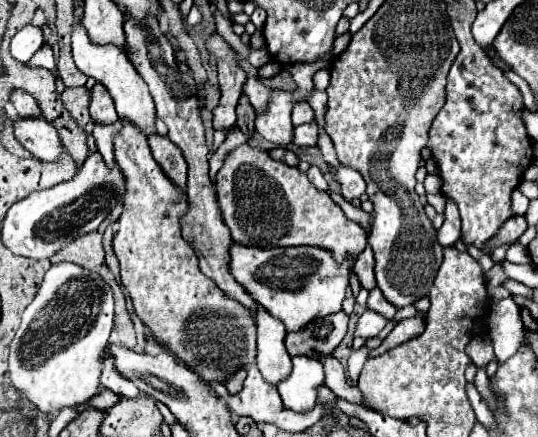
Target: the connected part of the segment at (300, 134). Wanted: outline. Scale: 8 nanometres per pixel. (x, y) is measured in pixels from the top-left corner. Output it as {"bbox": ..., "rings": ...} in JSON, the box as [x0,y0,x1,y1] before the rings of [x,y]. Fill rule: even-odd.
{"bbox":[294,122,318,146],"rings":[[[314,122],[300,124],[294,128],[294,144],[298,146],[316,146],[318,140],[318,126]]]}

